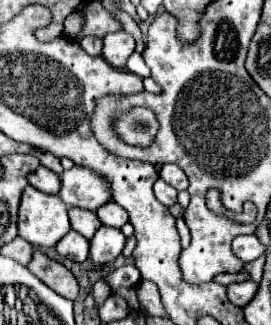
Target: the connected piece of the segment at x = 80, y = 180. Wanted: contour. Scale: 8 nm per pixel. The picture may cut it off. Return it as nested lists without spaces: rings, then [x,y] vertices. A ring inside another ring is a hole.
[[[72,167],[62,173],[60,199],[68,207],[82,207],[96,211],[100,205],[110,201],[110,189],[104,179],[94,175],[86,167]]]

